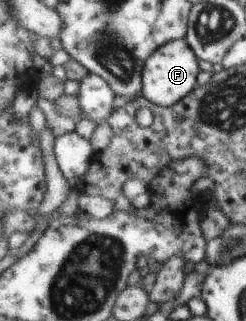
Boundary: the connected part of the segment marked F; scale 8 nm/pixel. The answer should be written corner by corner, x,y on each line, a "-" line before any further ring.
188,39
174,40
161,47
145,65
143,95
162,107
179,104
199,86
199,74
202,71
199,59

